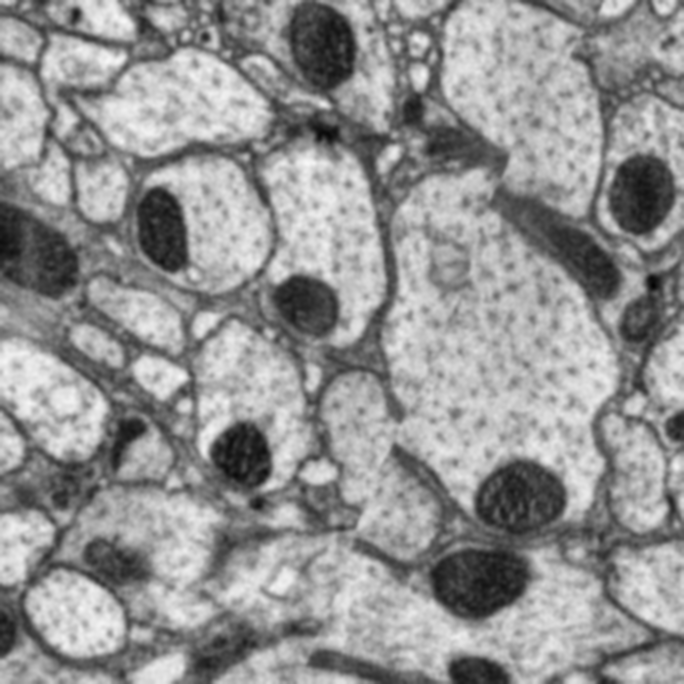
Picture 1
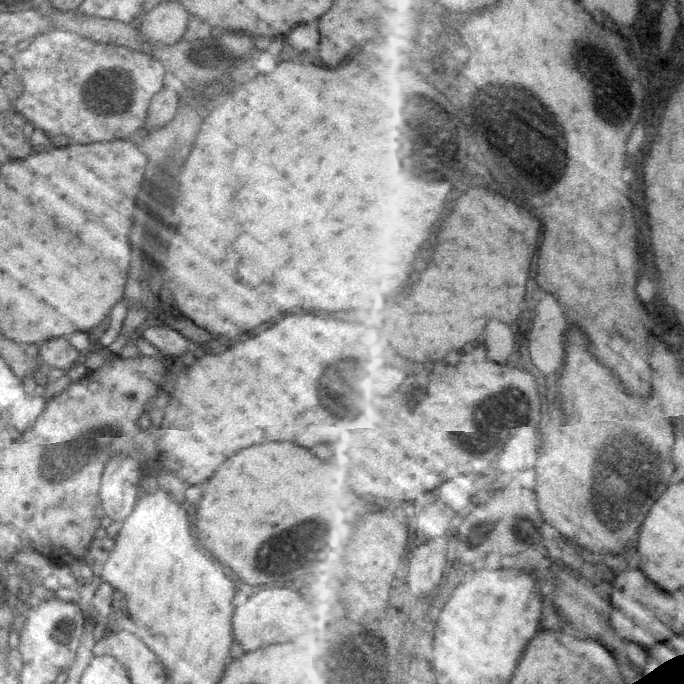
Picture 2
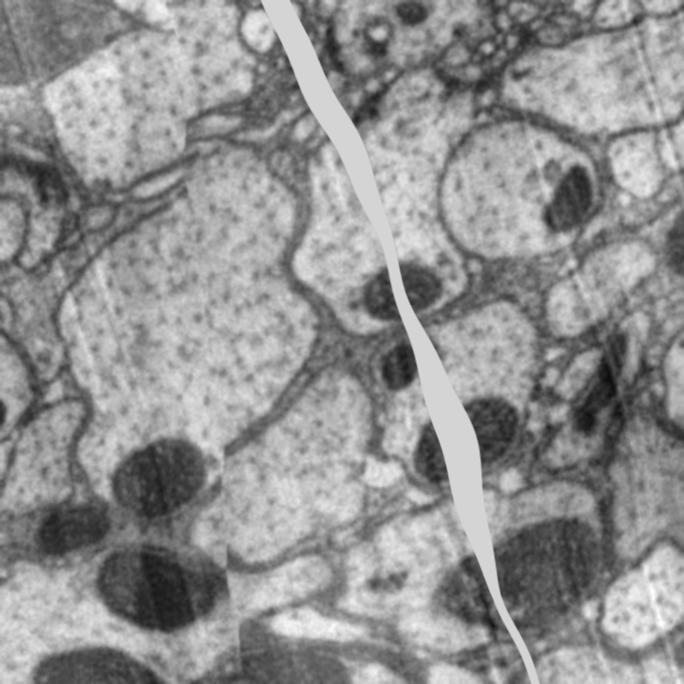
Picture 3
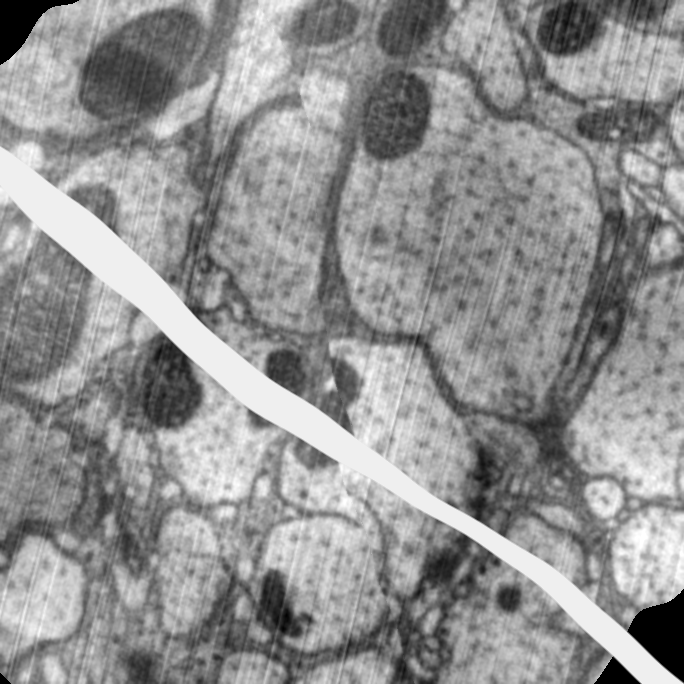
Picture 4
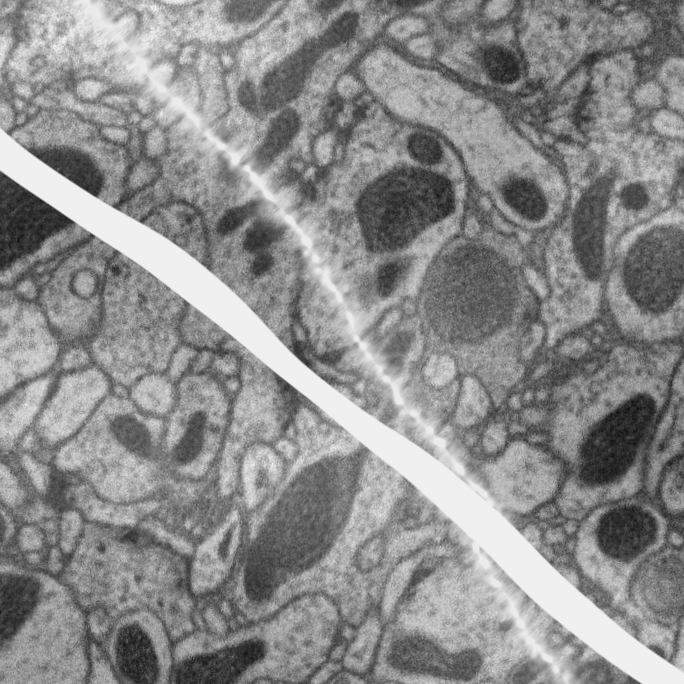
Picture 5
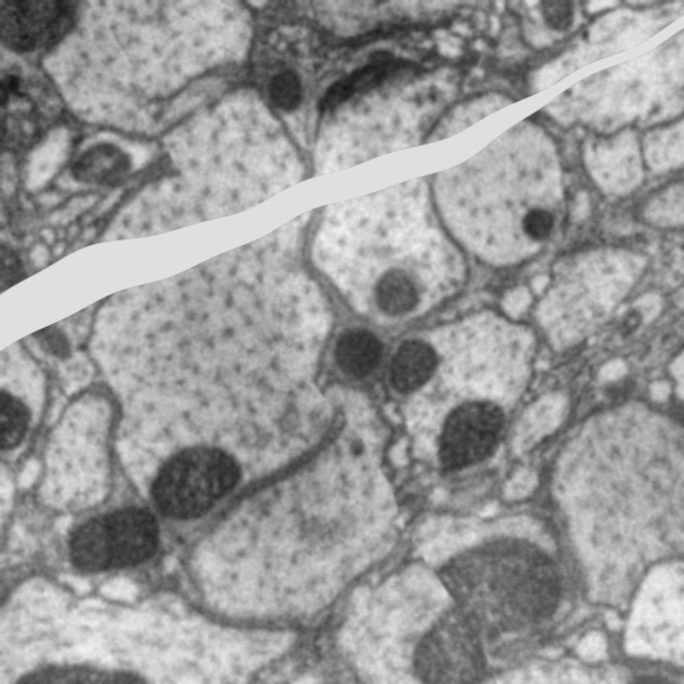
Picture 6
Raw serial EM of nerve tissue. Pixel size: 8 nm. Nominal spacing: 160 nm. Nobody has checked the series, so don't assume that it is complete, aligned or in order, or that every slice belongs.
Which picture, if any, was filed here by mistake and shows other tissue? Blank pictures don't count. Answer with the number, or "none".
5

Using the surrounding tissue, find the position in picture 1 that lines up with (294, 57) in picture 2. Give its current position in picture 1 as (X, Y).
(613, 384)

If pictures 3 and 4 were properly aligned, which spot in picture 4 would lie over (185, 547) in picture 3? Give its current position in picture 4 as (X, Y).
(321, 80)

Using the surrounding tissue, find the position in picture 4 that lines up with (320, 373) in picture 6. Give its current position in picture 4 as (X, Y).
(338, 279)

